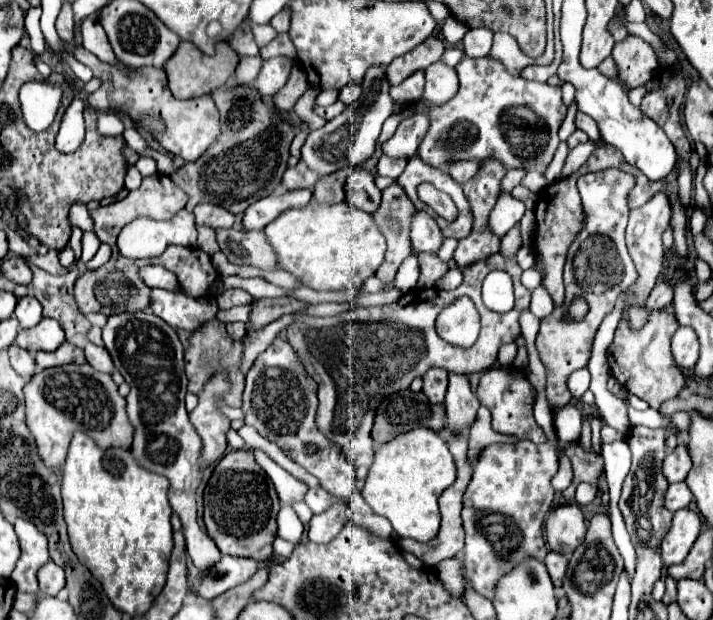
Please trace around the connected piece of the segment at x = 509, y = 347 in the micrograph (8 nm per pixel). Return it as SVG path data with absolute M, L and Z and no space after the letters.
M515 342L505 344L505 346L499 350L499 364L501 364L501 366L511 366L515 354L517 354L517 344L515 344Z

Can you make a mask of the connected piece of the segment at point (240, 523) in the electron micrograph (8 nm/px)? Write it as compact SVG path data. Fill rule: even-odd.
M249 450L229 452L217 462L205 488L205 526L221 554L245 556L257 562L267 560L277 536L277 512L277 490Z

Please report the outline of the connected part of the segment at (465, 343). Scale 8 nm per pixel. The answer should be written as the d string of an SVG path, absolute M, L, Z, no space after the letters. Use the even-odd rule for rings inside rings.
M462 296L441 310L437 334L455 346L469 348L479 336L479 312L471 298Z

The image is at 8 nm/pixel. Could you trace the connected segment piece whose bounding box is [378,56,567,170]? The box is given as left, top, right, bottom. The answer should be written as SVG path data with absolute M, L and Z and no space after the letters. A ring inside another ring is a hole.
M491 56L463 60L457 66L457 74L459 74L461 84L459 84L459 92L451 100L447 100L441 106L435 106L435 104L431 106L431 104L425 104L425 102L403 106L401 112L395 112L389 120L385 120L378 142L382 144L389 140L401 120L411 118L413 114L425 112L429 116L429 130L427 130L423 142L419 144L419 158L433 168L447 170L447 166L451 162L457 162L457 160L489 160L489 158L495 158L505 168L547 170L551 160L553 160L553 154L559 146L557 130L559 130L559 126L561 126L561 122L567 114L567 106L561 100L561 88L517 78L517 76L509 74L509 70L503 66L503 62L499 62L497 58L491 58Z

